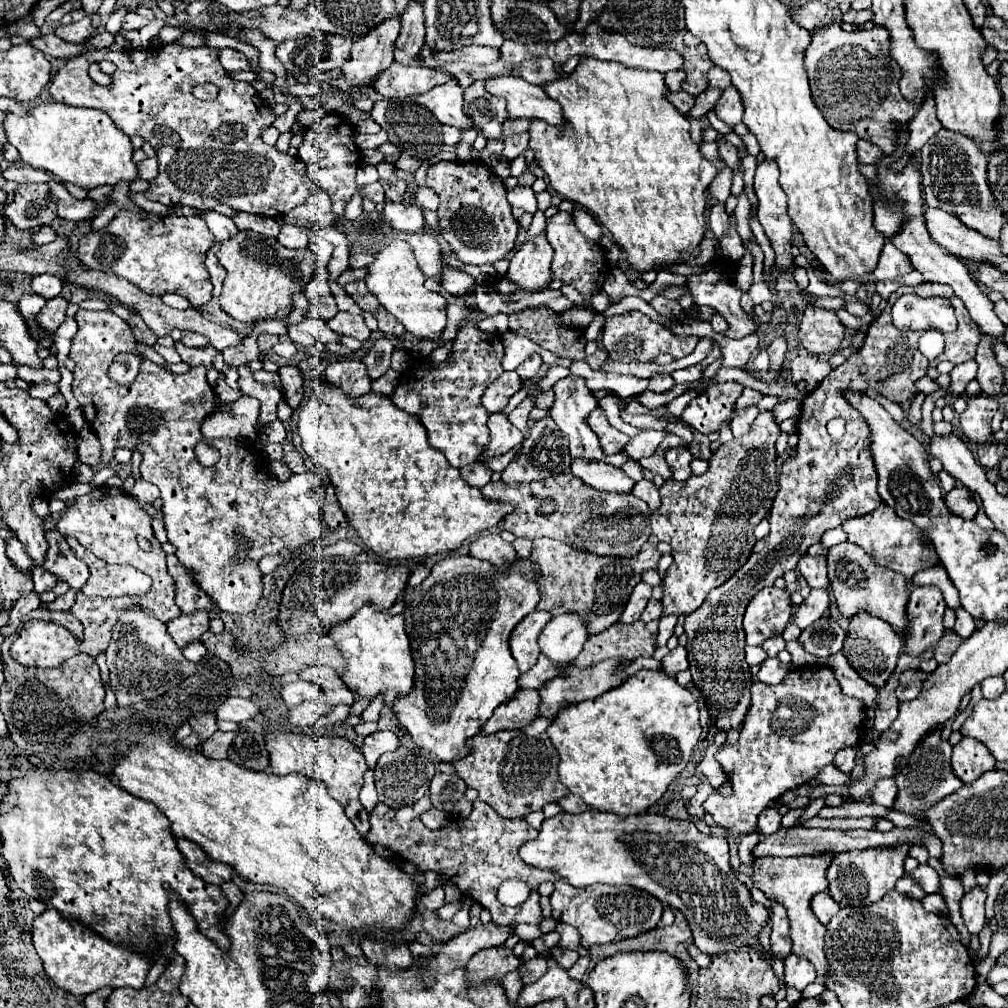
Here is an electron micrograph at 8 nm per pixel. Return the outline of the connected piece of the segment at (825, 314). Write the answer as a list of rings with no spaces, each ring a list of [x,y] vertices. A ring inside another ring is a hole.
[[[813,304],[807,306],[799,326],[799,340],[805,350],[813,354],[831,354],[839,350],[843,336],[845,326],[835,312]]]

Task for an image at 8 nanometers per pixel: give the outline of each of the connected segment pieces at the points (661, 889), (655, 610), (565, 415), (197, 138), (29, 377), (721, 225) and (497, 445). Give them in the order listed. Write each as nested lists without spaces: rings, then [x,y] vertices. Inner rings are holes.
[[[585,810],[581,814],[559,812],[557,816],[543,820],[539,836],[525,842],[519,848],[519,856],[529,866],[557,870],[561,878],[577,888],[591,884],[629,884],[641,890],[649,890],[649,894],[659,898],[663,904],[669,904],[685,914],[693,930],[695,946],[701,952],[711,956],[719,954],[719,950],[733,950],[733,946],[757,946],[771,962],[771,956],[757,940],[757,932],[767,924],[767,908],[751,898],[747,886],[731,870],[727,840],[701,834],[689,820],[673,820],[655,814],[623,818],[613,812],[597,810]]]
[[[649,600],[649,606],[645,608],[641,620],[643,620],[643,622],[651,622],[651,620],[657,620],[657,618],[661,618],[661,616],[663,616],[663,606],[661,606],[661,602],[659,602],[659,600]]]
[[[569,376],[569,378],[563,378],[559,380],[555,386],[553,386],[553,392],[555,392],[555,406],[551,408],[551,416],[555,420],[555,424],[561,428],[561,432],[569,438],[569,452],[573,458],[585,458],[585,460],[597,460],[597,462],[609,462],[615,467],[622,467],[629,458],[625,454],[603,454],[601,446],[599,446],[599,438],[597,434],[587,426],[587,418],[589,414],[593,412],[593,402],[595,396],[591,394],[591,390],[585,386],[585,380],[583,378],[577,378],[577,376]]]
[[[177,42],[165,44],[163,48],[151,50],[127,50],[127,52],[111,52],[111,50],[89,50],[89,54],[81,54],[81,58],[69,60],[51,80],[49,98],[53,102],[61,102],[67,106],[79,108],[99,108],[111,116],[115,126],[123,130],[127,136],[141,136],[147,140],[153,150],[157,150],[159,160],[159,176],[151,182],[147,190],[147,198],[153,202],[161,202],[165,206],[193,206],[199,210],[215,208],[217,204],[227,204],[235,210],[243,210],[257,216],[283,216],[305,200],[319,188],[305,170],[305,164],[299,158],[293,158],[285,152],[279,152],[273,146],[267,146],[261,140],[261,132],[269,128],[275,120],[269,104],[259,100],[255,88],[247,82],[235,82],[229,78],[229,72],[219,64],[219,50],[209,46],[185,48]],[[93,60],[111,60],[117,70],[113,74],[111,86],[95,84],[87,68]],[[211,82],[219,88],[219,96],[213,102],[197,100],[193,96],[193,88],[197,84]]]
[[[17,366],[19,378],[27,384],[59,384],[61,372],[59,370],[29,370],[29,366]]]
[[[717,202],[715,206],[711,206],[711,210],[709,210],[709,226],[711,226],[715,238],[721,238],[725,234],[727,226],[729,226],[729,216],[725,212],[725,204]]]
[[[503,412],[491,414],[487,426],[489,426],[491,434],[489,434],[489,442],[485,444],[485,450],[477,458],[481,464],[495,458],[495,456],[509,452],[515,444],[519,444],[523,440],[523,434],[509,422],[507,414],[503,414]]]

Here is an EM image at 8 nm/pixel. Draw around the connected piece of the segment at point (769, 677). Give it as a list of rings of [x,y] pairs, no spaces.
[[[767,658],[761,664],[757,678],[765,684],[777,684],[777,682],[783,682],[783,678],[785,678],[785,674],[789,674],[789,670],[791,670],[791,666],[783,664],[779,658]]]

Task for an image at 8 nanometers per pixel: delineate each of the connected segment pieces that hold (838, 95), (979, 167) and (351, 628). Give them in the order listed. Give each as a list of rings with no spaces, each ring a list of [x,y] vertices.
[[[827,24],[827,26],[819,26],[813,32],[813,40],[811,40],[811,44],[807,48],[807,56],[805,56],[811,94],[813,94],[817,108],[825,116],[825,120],[835,130],[855,132],[859,138],[877,144],[885,154],[895,152],[897,130],[907,128],[909,120],[917,114],[915,104],[907,102],[899,90],[901,66],[889,58],[889,52],[891,52],[889,44],[891,44],[889,32],[883,26],[875,26],[873,30],[845,32],[837,24]]]
[[[939,130],[921,148],[921,186],[923,200],[929,208],[941,208],[955,214],[965,226],[981,232],[983,236],[999,240],[999,226],[1003,228],[1005,216],[993,206],[993,194],[987,186],[987,156],[967,136],[951,130]]]
[[[363,606],[353,618],[349,618],[349,622],[333,626],[329,636],[347,660],[347,670],[341,678],[357,696],[367,700],[383,696],[383,704],[393,710],[395,698],[407,696],[413,690],[415,662],[411,658],[411,646],[401,614],[389,616],[387,612],[373,610],[373,606]]]

